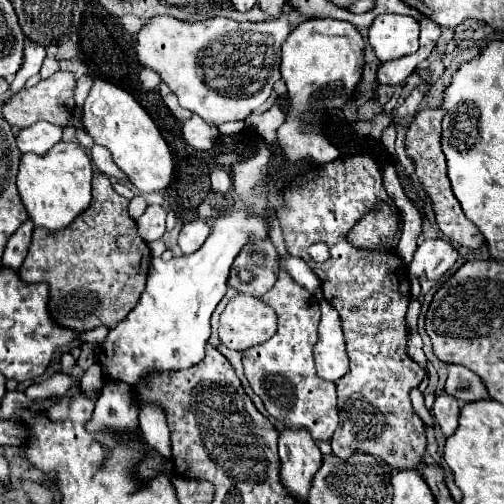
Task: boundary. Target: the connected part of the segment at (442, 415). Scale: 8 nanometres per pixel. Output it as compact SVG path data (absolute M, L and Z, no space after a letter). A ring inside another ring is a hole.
M437 395L435 405L433 405L433 415L441 427L441 431L445 433L445 437L451 437L459 425L459 401L449 397L449 395Z

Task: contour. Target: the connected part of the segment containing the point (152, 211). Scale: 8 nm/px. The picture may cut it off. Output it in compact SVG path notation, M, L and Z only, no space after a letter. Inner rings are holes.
M149 205L145 213L137 219L137 229L139 235L151 243L155 239L161 239L165 233L165 209L161 205Z

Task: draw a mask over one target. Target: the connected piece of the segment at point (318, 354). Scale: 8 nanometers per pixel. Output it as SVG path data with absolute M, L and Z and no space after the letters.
M321 299L321 323L319 341L315 345L315 365L317 375L325 381L339 379L345 371L349 371L349 359L345 353L339 313L325 299Z

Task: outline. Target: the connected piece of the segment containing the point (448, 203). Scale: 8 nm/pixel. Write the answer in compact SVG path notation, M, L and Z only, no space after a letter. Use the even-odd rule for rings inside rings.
M425 107L413 117L413 121L409 123L407 135L405 135L405 153L407 153L409 159L413 159L415 175L419 179L419 183L423 185L427 197L433 203L435 221L437 221L437 227L441 229L441 233L457 245L477 249L477 247L483 245L483 235L465 217L465 213L461 213L461 205L457 205L457 199L455 199L455 195L451 191L451 185L449 185L449 179L447 179L445 155L441 151L441 119L443 119L443 113L445 113L445 109L441 109L441 107Z

